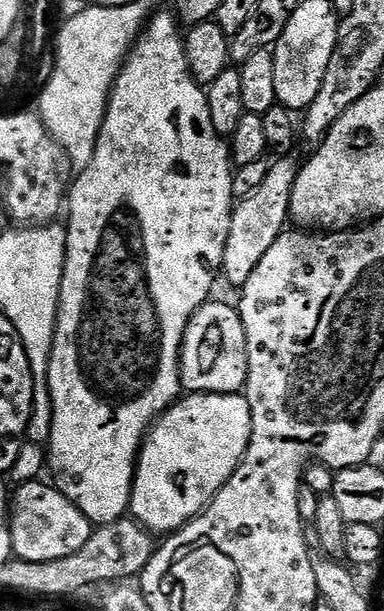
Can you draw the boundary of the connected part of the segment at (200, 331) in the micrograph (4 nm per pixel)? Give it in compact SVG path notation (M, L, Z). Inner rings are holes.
M210 299L198 307L187 323L185 338L181 344L181 387L191 393L241 393L249 374L247 331L243 331L243 319L236 308Z

